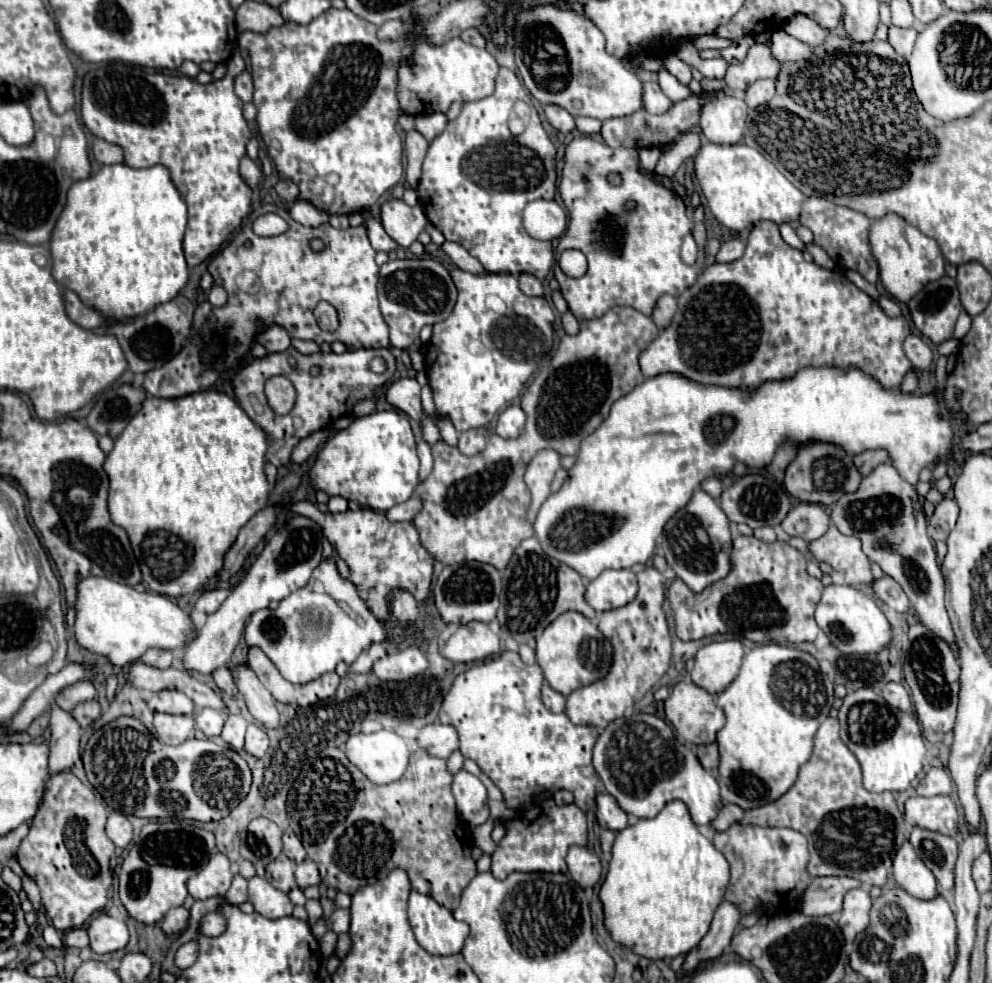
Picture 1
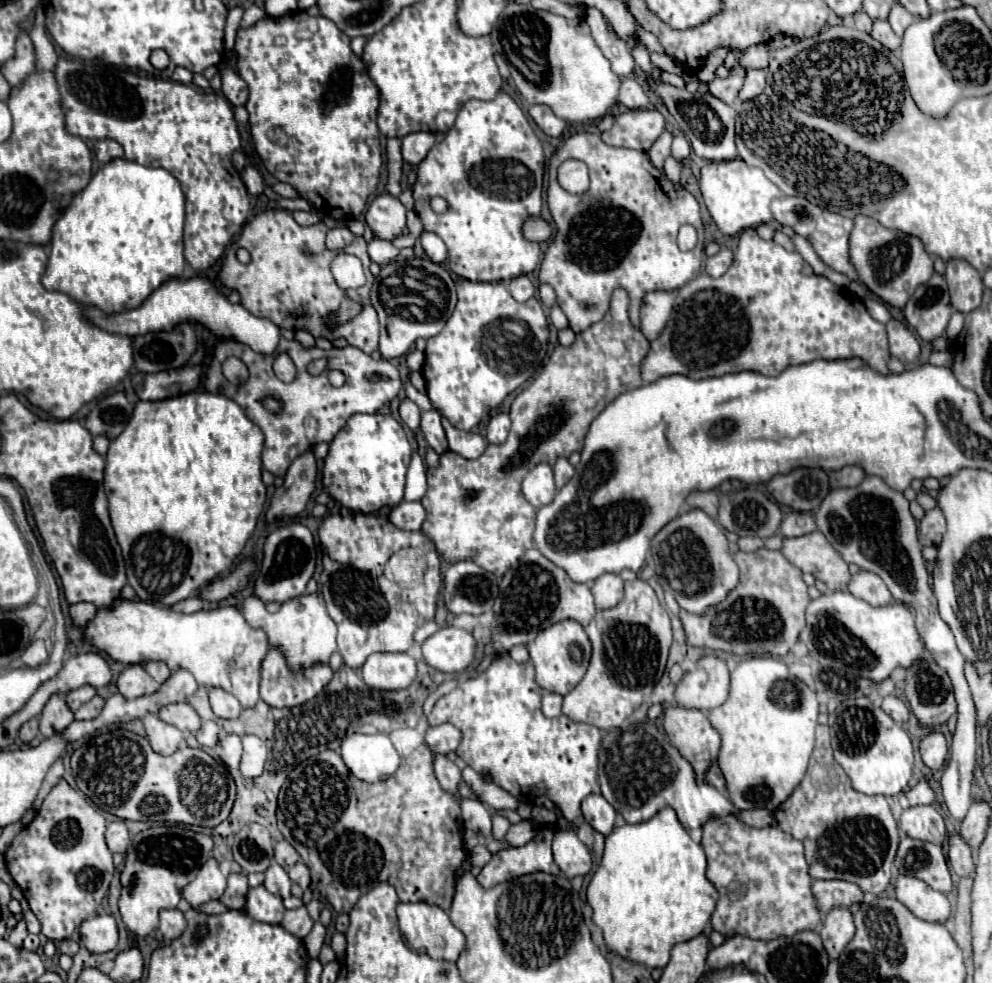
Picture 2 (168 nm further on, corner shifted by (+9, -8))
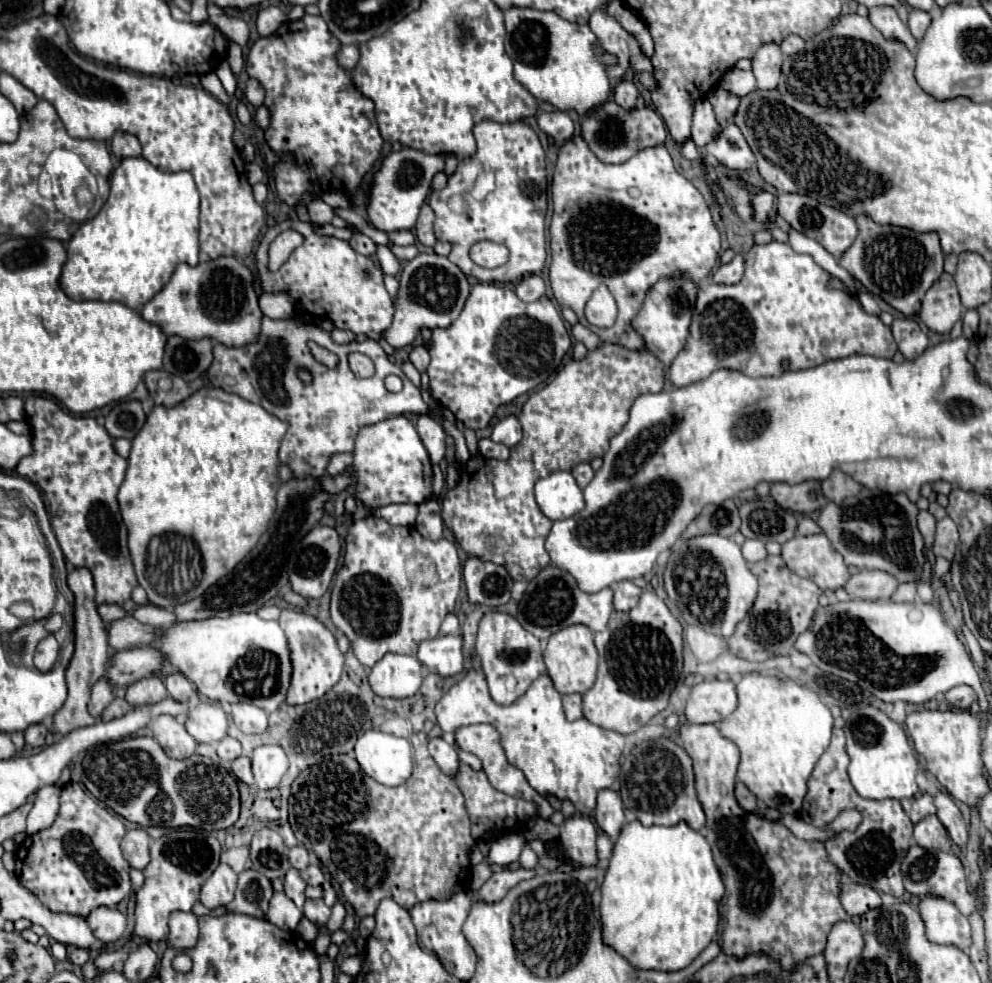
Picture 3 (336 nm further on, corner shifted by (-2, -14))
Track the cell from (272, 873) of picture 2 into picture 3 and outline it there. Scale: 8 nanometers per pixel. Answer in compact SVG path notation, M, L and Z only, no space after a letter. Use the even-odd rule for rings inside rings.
M289 869L287 875L285 875L285 879L283 879L283 883L285 883L285 895L287 895L289 899L293 899L293 903L295 903L299 909L303 909L307 883L303 883L299 871L297 871L297 869Z

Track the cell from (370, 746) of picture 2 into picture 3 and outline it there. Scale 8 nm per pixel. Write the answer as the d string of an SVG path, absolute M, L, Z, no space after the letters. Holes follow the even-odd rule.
M369 729L357 739L355 757L369 777L387 787L405 783L413 771L411 743L379 729Z

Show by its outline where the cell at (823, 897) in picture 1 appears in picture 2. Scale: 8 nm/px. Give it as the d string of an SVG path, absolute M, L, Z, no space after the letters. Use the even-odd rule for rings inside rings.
M814 881L812 895L816 897L816 905L820 913L828 913L836 905L850 907L862 901L860 887L848 881Z

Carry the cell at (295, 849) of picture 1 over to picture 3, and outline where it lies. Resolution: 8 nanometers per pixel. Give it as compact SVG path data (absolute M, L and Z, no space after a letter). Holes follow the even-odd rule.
M297 845L297 847L293 847L291 851L289 851L289 861L291 861L291 865L295 867L295 869L303 869L303 867L307 867L309 865L309 853L307 853L307 849L303 847L303 845Z

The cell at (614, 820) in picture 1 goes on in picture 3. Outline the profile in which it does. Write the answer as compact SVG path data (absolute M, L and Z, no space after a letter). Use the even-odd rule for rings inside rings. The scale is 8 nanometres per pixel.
M613 789L599 791L597 807L595 807L595 821L609 837L619 835L621 827L625 825L625 815L623 815L623 803L617 791Z

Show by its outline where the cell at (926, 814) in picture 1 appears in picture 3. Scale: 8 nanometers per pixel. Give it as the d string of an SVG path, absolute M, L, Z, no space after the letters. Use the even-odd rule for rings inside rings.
M929 815L927 819L919 821L915 825L913 837L915 837L917 845L921 845L925 849L939 849L939 851L951 849L951 839L949 839L945 827L941 825L941 821L937 819L937 815Z

